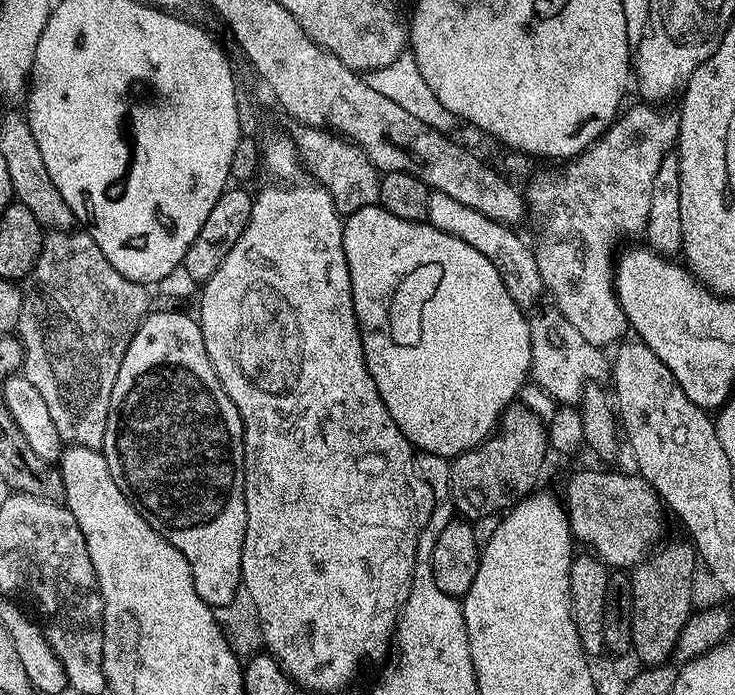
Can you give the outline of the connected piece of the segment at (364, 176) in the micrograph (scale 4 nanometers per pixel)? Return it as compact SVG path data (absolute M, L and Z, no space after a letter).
M304 126L299 131L301 132L295 133L294 139L296 148L300 151L300 159L312 179L328 191L337 212L347 214L379 201L381 173L357 144L326 128Z

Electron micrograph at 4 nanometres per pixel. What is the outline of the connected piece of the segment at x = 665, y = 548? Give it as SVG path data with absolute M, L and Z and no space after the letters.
M687 539L673 544L661 543L651 554L631 569L632 646L644 666L659 666L676 651L678 634L694 611L692 575L698 569L698 555Z

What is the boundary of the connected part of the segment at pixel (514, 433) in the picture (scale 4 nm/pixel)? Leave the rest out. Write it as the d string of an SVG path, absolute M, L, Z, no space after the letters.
M520 403L509 404L508 409L500 413L496 431L484 443L451 461L450 500L455 511L469 521L503 513L537 487L536 479L544 468L544 459L550 456L548 429L542 416L540 420L534 409Z

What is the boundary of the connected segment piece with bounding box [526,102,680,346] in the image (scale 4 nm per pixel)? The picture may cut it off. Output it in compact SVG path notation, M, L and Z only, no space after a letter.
M639 103L633 108L625 107L616 123L611 124L607 132L579 156L557 167L560 168L557 172L538 173L526 187L526 212L536 223L534 251L538 274L542 274L547 295L552 295L555 311L561 312L566 322L586 338L586 342L597 346L615 345L623 341L624 332L629 331L628 319L616 297L612 243L636 236L639 232L641 235L647 229L654 177L680 134L680 117L675 111L659 112L656 109L659 107L651 103Z

